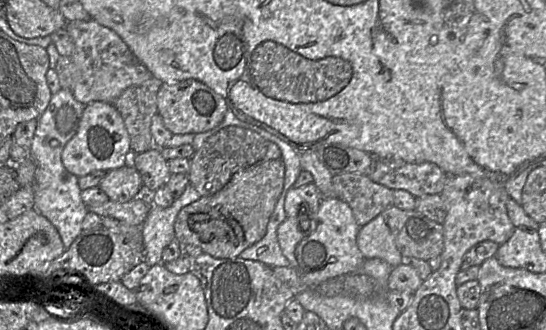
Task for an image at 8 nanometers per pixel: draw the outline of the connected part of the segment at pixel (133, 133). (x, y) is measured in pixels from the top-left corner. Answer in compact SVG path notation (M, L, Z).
M152 77L140 85L128 87L113 102L122 116L133 154L155 147L150 128L157 113L157 94L162 85L160 80Z

